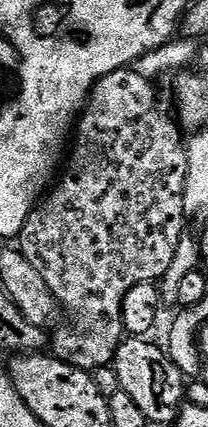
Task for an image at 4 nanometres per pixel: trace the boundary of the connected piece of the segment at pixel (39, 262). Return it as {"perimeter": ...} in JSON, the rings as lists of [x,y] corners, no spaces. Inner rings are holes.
{"perimeter":[[[131,66],[118,68],[113,74],[105,74],[105,78],[97,81],[95,87],[91,90],[90,96],[87,97],[87,103],[81,115],[78,117],[77,127],[73,132],[73,143],[69,148],[69,159],[66,161],[66,164],[68,163],[67,169],[65,169],[66,164],[62,169],[62,172],[64,171],[63,177],[61,177],[61,172],[58,179],[54,181],[49,195],[40,199],[39,203],[35,205],[35,209],[29,214],[25,226],[19,231],[17,237],[17,243],[19,243],[17,244],[18,251],[22,252],[23,257],[38,270],[41,278],[45,278],[45,286],[49,286],[53,298],[59,303],[62,315],[64,317],[67,315],[67,320],[71,323],[65,325],[64,328],[56,327],[50,333],[50,351],[61,362],[92,374],[98,368],[112,367],[114,365],[117,350],[125,339],[123,319],[121,318],[121,302],[125,298],[125,294],[129,294],[129,290],[133,290],[133,286],[138,284],[162,281],[165,270],[169,270],[169,266],[173,263],[173,258],[177,254],[177,246],[185,235],[183,215],[188,215],[189,212],[187,207],[187,189],[189,187],[188,141],[185,139],[172,109],[168,105],[168,109],[163,105],[163,100],[159,97],[159,92],[155,87],[156,85],[152,81],[141,78],[141,74],[137,74],[134,67]]]}

